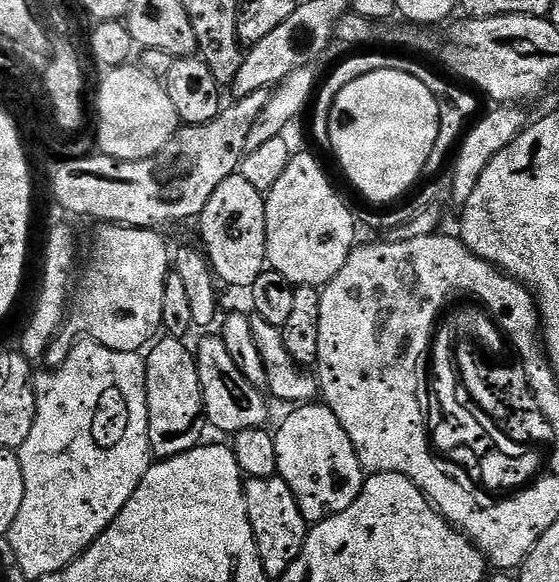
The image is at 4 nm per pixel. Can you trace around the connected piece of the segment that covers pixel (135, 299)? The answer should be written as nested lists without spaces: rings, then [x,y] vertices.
[[[122,225],[96,227],[99,228],[95,231],[91,260],[83,271],[79,292],[76,295],[74,292],[69,318],[47,346],[45,363],[51,369],[67,360],[80,337],[93,339],[109,349],[139,353],[160,334],[163,325],[165,285],[173,255],[170,250],[167,252],[167,243],[158,235],[160,232]]]

